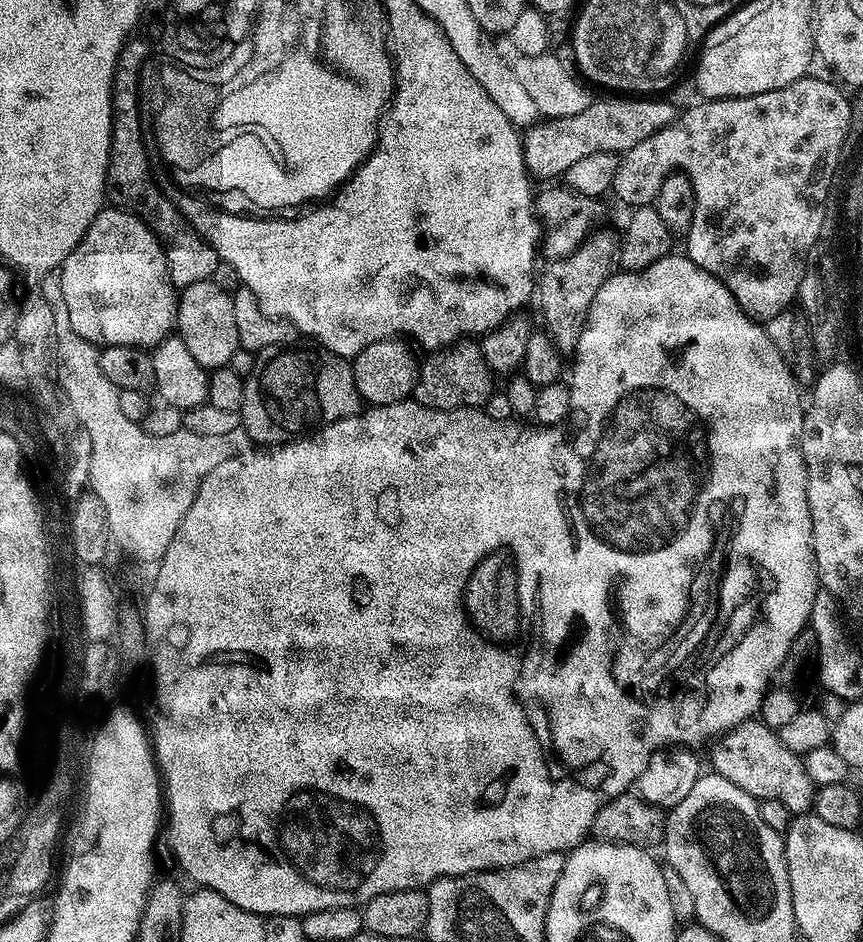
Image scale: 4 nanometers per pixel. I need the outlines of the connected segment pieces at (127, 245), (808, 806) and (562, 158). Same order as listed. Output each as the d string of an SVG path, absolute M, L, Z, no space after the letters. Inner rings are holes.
M115 206L105 207L94 222L90 222L86 234L58 271L62 278L62 298L66 298L66 311L70 313L70 326L74 326L74 334L90 343L151 350L173 331L178 292L168 273L166 249L137 216Z
M759 719L744 721L739 728L727 733L716 746L712 752L711 768L715 775L734 782L738 790L746 790L746 794L753 796L757 802L777 800L793 814L808 814L813 811L818 786L810 778L804 760L798 754L786 750L779 735Z
M612 94L609 97L609 100L593 99L582 114L560 119L546 118L531 125L522 138L525 171L537 181L544 180L540 182L559 179L575 162L591 154L628 152L674 119L671 106L660 100L664 98L629 98L624 94Z

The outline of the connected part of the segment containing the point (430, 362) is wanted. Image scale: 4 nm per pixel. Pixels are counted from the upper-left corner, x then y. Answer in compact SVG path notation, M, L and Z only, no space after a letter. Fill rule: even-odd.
M475 339L457 340L447 348L433 351L425 356L428 357L423 357L419 365L416 388L411 395L415 403L443 412L454 409L483 409L484 403L491 398L494 391L494 385L492 385L494 373Z

